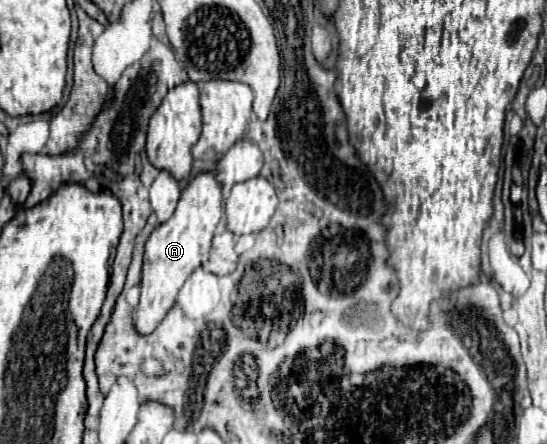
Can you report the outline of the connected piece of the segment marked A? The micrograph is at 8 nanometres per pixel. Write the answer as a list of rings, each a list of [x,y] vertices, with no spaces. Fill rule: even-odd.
[[[203,172],[195,176],[189,186],[183,190],[181,200],[175,208],[175,214],[159,224],[145,244],[143,260],[143,278],[141,278],[141,300],[135,312],[135,330],[139,336],[151,334],[165,314],[173,308],[175,296],[183,282],[191,276],[195,268],[201,266],[211,248],[211,238],[215,226],[223,214],[221,208],[221,186],[215,180],[215,172]]]

